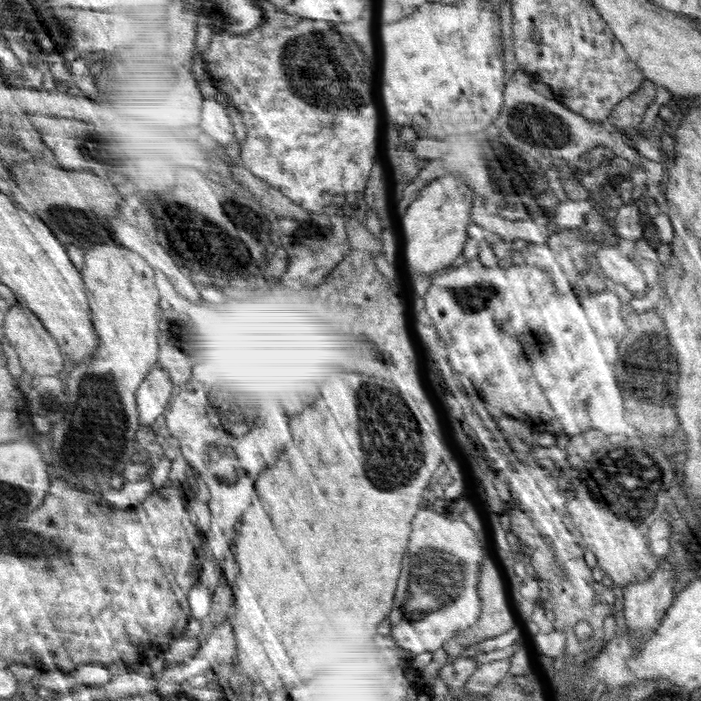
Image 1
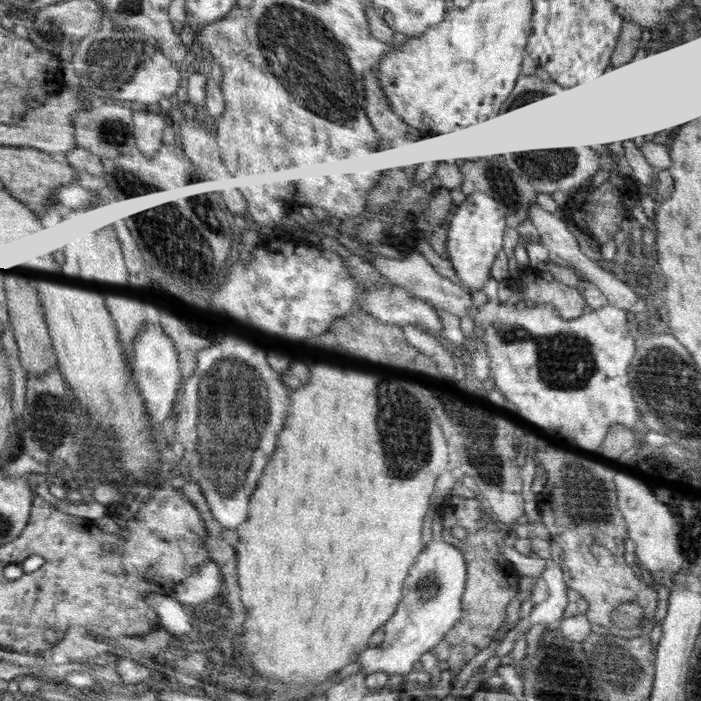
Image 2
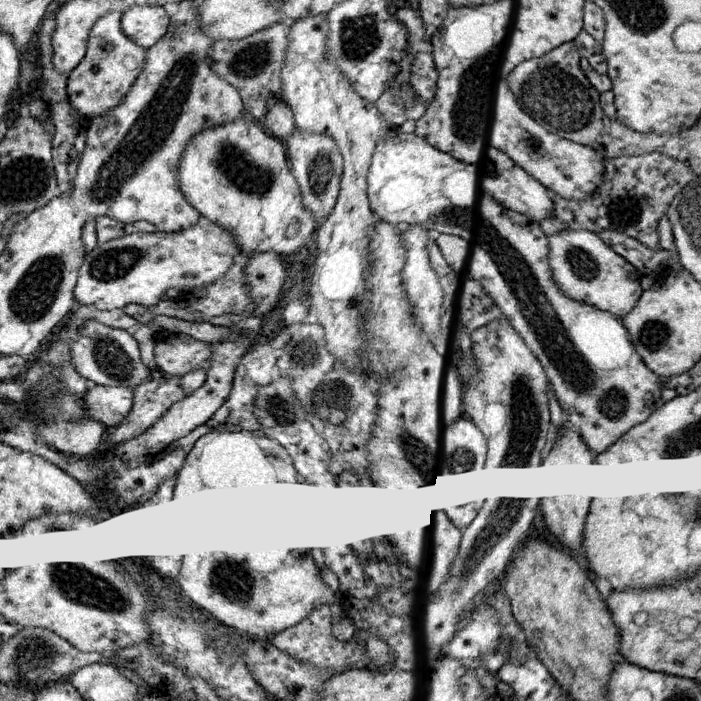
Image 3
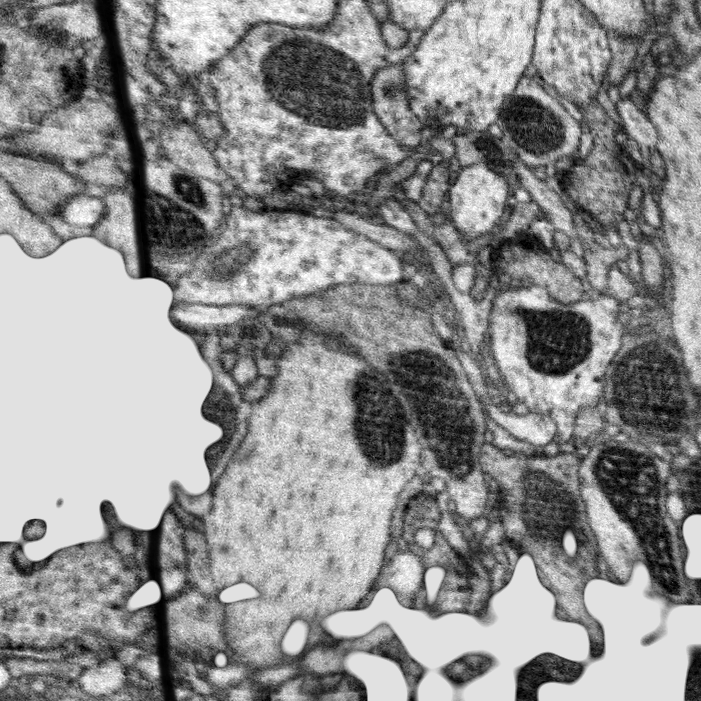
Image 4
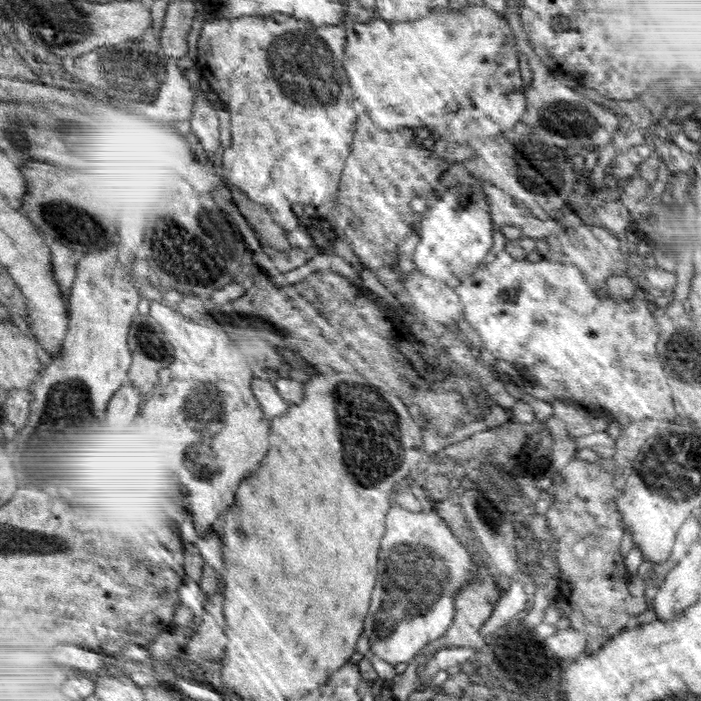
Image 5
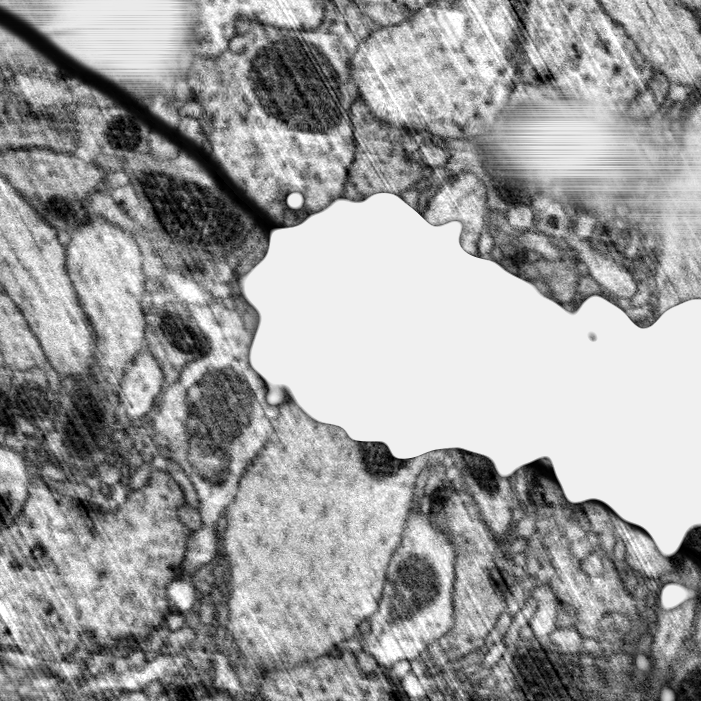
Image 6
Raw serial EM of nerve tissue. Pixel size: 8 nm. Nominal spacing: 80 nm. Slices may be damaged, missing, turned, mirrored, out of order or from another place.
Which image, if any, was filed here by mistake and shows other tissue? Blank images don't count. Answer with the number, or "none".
3

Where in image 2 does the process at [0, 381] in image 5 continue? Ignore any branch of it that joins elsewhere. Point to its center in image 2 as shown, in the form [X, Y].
[33, 337]

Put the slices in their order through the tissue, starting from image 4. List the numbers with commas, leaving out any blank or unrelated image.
4, 2, 6, 1, 5

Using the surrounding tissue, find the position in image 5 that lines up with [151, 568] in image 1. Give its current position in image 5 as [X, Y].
[127, 560]

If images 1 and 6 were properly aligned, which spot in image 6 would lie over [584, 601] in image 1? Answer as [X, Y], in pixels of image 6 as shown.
[614, 591]

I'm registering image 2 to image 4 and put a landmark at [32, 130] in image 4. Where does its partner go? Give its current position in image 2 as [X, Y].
[18, 125]

